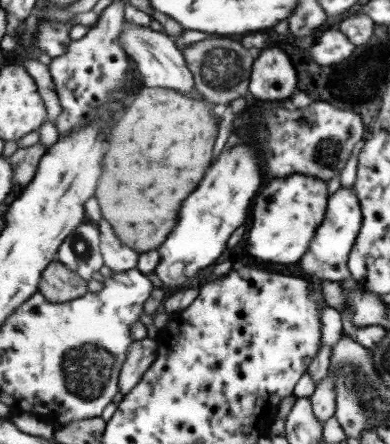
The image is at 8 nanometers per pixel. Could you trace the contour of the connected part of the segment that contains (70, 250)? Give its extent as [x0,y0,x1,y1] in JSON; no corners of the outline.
[57,222,105,281]

